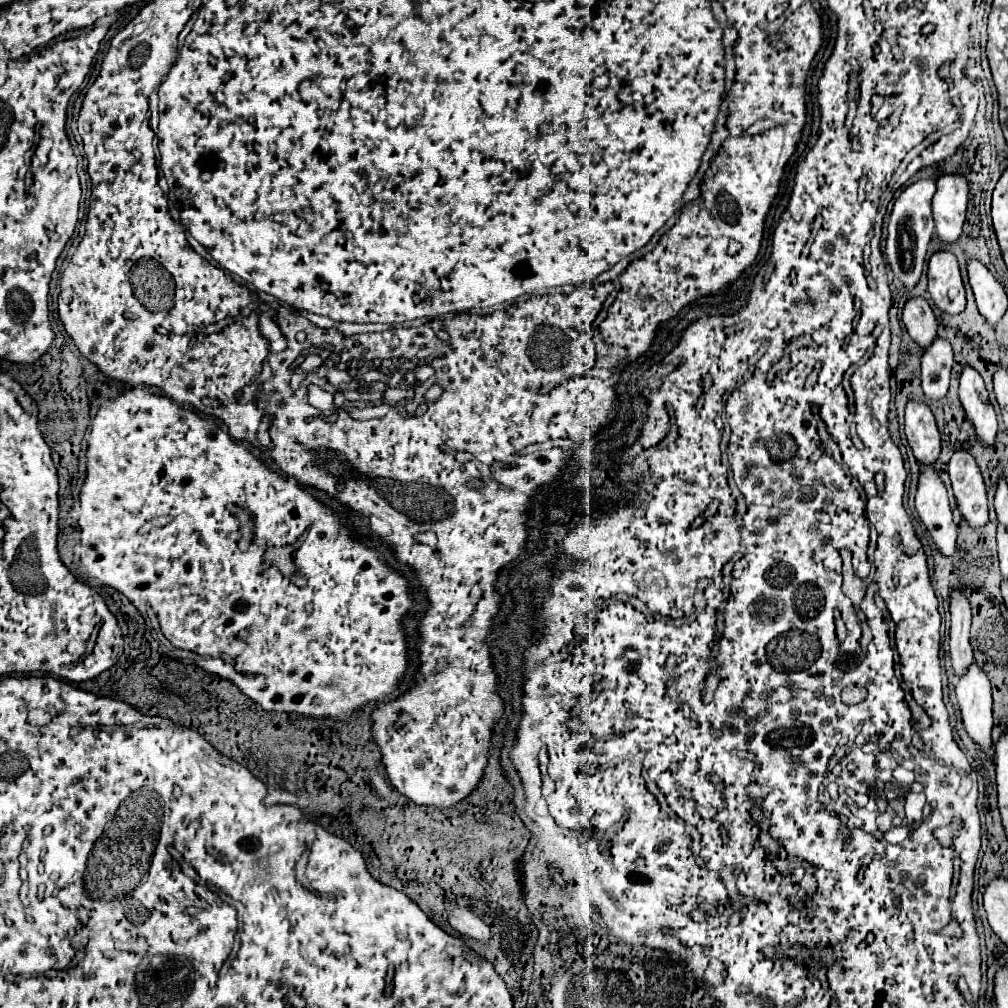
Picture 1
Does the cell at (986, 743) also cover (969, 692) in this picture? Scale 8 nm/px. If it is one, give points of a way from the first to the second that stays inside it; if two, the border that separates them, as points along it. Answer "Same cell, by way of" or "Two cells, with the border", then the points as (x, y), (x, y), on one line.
Same cell, by way of (979, 734)

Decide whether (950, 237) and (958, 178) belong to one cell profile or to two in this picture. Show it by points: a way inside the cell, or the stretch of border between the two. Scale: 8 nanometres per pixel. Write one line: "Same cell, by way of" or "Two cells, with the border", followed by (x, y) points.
Same cell, by way of (960, 196)

